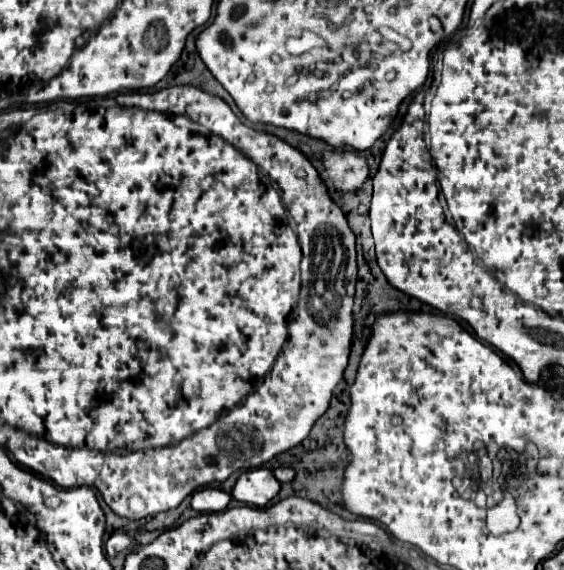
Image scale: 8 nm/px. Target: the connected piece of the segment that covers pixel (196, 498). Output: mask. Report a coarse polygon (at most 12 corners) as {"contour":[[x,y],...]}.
{"contour":[[220,488],[192,494],[196,512],[222,512],[232,496]]}

